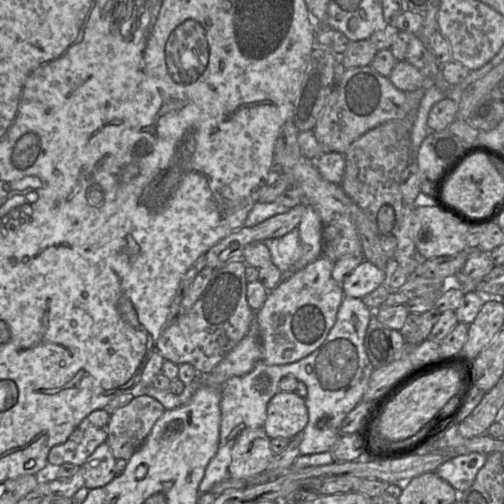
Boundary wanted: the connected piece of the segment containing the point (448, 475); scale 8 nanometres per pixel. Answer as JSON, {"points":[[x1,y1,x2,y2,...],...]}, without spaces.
{"points":[[478,452,458,455,441,464,435,472,457,492,463,492,473,484,486,458,487,454]]}

